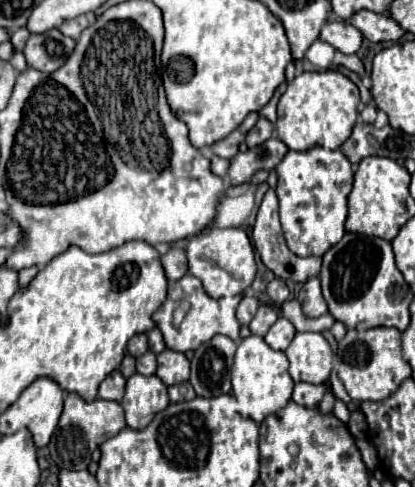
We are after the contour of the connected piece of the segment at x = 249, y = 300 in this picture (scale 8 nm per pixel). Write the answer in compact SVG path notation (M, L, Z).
M244 295L242 301L240 301L240 305L238 305L238 311L236 311L238 321L240 321L242 325L248 325L260 305L262 305L262 303L260 303L260 299L258 299L256 295Z

